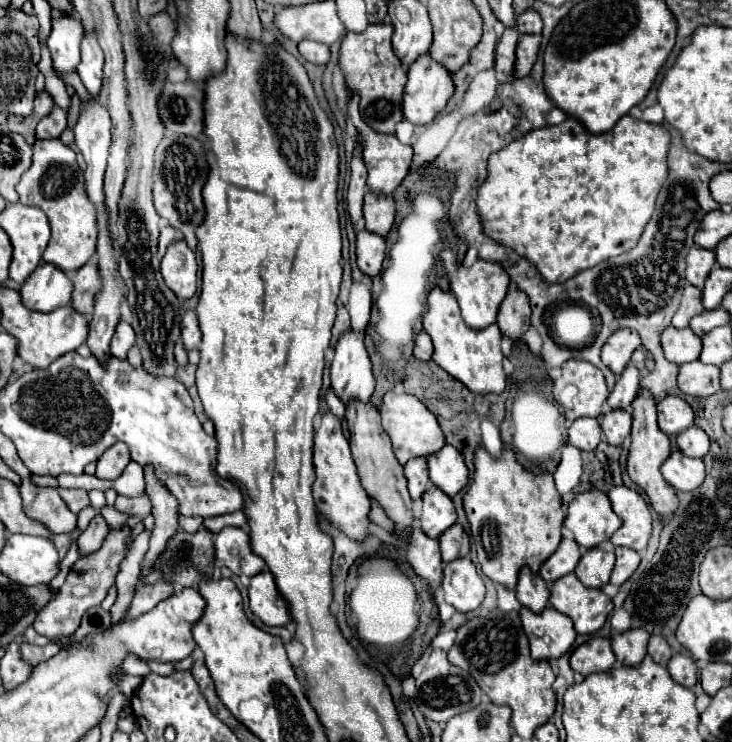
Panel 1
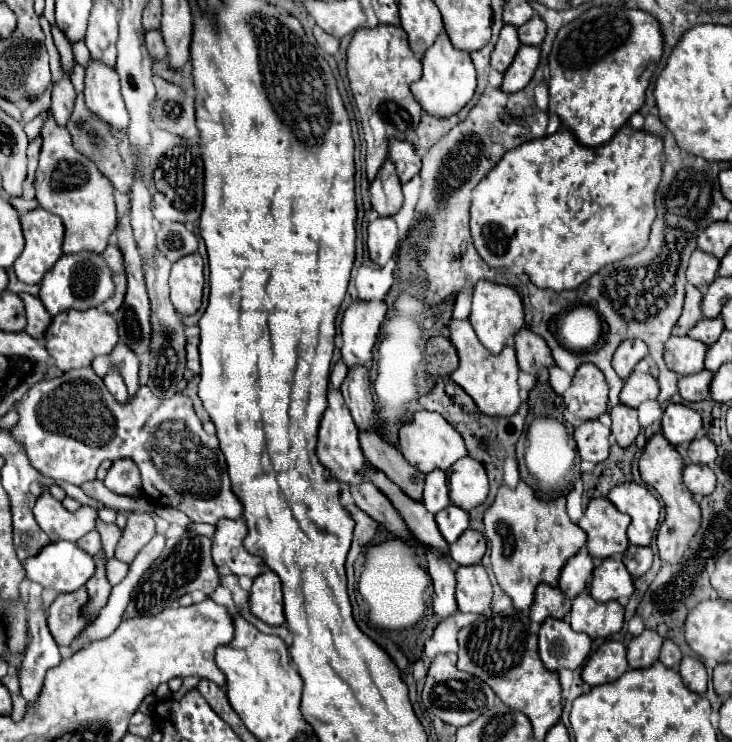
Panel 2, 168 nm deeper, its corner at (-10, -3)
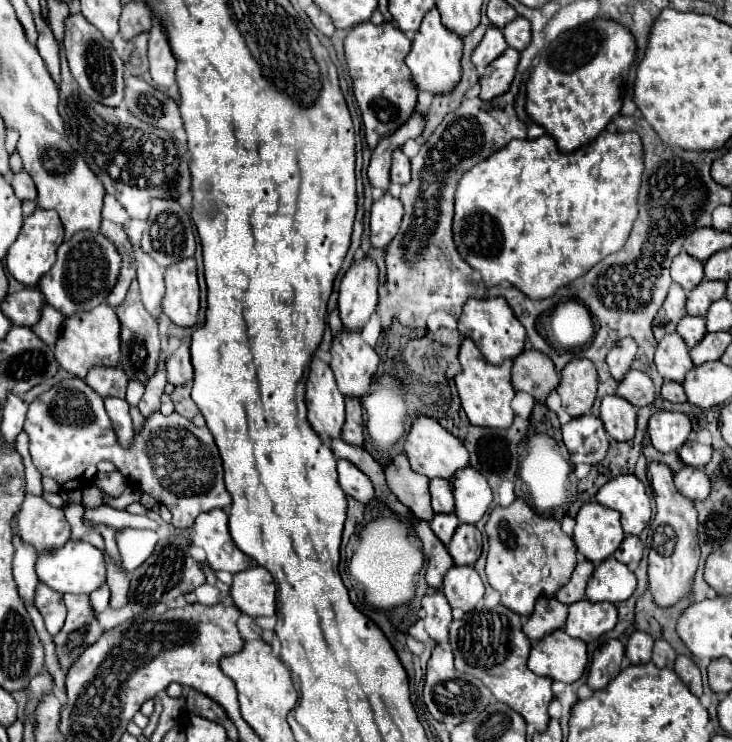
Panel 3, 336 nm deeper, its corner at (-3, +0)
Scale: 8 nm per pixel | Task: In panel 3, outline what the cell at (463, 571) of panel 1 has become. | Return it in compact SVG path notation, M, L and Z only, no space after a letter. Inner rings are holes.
M453 565L443 579L443 593L451 607L459 607L467 613L483 599L485 585L475 567Z

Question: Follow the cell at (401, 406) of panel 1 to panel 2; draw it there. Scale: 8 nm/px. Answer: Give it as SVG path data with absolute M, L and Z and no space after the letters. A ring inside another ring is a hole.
M428 410L416 412L414 420L400 428L400 452L406 456L406 460L414 468L418 468L424 474L436 470L436 468L446 472L456 460L460 460L468 454L462 436L442 416L428 412Z

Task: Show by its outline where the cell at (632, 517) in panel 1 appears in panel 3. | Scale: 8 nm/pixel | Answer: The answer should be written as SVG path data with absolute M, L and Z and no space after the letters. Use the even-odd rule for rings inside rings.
M619 475L605 483L597 493L597 501L621 513L627 535L639 535L651 519L651 499L635 475Z

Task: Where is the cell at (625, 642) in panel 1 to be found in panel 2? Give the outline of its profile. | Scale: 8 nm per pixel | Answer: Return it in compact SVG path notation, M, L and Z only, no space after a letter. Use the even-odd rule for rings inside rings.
M644 630L640 636L634 636L628 644L628 664L630 664L630 668L650 668L658 660L660 648L662 648L662 638L654 630Z

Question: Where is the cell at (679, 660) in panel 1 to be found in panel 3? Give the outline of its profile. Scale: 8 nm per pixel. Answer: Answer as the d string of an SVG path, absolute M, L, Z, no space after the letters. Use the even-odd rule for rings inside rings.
M677 655L675 661L675 673L679 675L679 679L689 687L689 691L697 697L701 697L703 693L703 681L701 681L701 671L699 667L687 657L687 655Z

